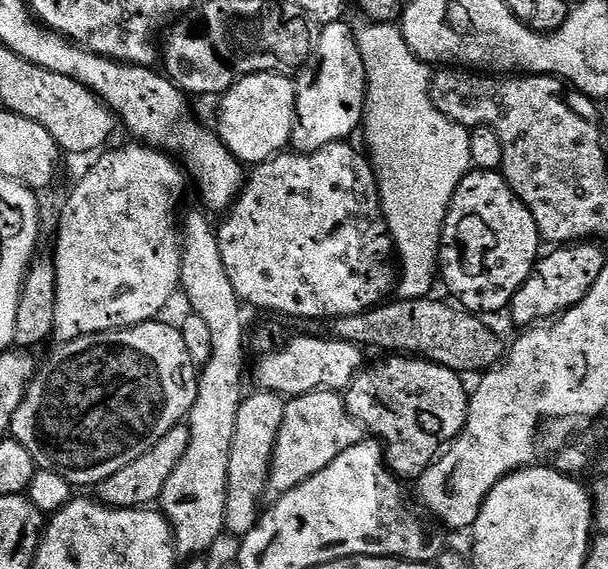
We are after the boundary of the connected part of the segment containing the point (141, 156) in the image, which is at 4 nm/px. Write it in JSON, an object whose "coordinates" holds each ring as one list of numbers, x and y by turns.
{"coordinates":[[132,143,122,149,113,149,110,153,102,152,97,162,81,177,81,182,69,193,65,206,61,209,61,222,57,225,57,253,52,254,55,263,57,286,55,287,55,325,53,337,58,342,74,341,92,333,112,333,114,329,129,329,133,325,141,325,162,316,165,304,178,292,181,284,181,238,179,232,179,213,177,204,185,193,187,174,180,164,170,154,157,147,150,147,144,143]]}

